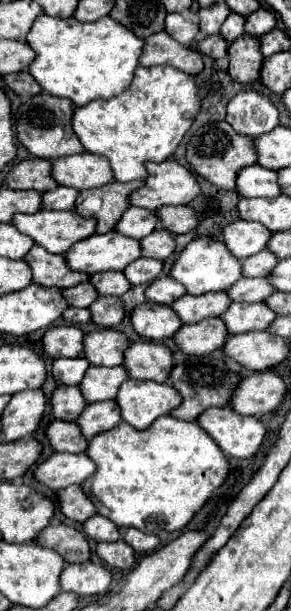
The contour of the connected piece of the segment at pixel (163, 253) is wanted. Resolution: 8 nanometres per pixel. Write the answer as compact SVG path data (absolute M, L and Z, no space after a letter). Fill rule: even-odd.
M157 228L155 232L151 232L151 236L143 238L141 244L143 244L143 256L157 260L167 260L177 248L175 234L171 234L165 228Z

